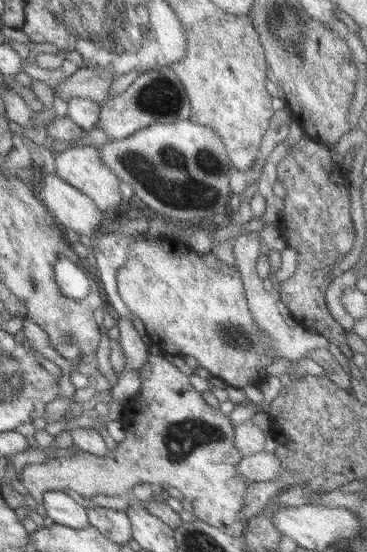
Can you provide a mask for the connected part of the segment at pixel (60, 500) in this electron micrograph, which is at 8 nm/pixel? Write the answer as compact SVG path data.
M48 491L41 495L46 518L68 528L80 529L88 526L86 511L72 496L62 491Z

